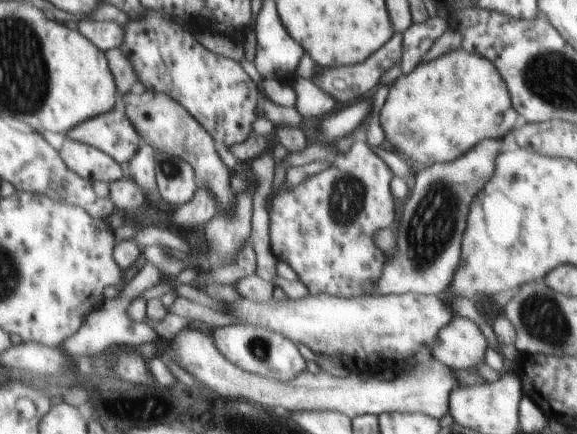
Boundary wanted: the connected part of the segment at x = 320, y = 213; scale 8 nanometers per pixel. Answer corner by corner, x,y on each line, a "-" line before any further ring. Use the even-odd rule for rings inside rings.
355,142
347,153
337,152
335,161
333,161
328,170
325,170
321,175
313,178
308,176
302,183
299,183
297,187
289,187
289,185
285,185
284,182
279,189
275,190
274,193
269,196
268,202
270,202
270,205
267,207
267,211
269,212
271,251
278,261
287,263
287,265
299,275
299,279
303,282
303,285
307,287
310,295
321,295
321,293
325,293
331,296
351,298
371,294
371,291
373,291
373,281
377,281
377,277
381,277
381,269
383,269
387,257
382,250
373,243
373,235
375,235
379,229
391,227
391,225
395,223
395,219
397,219
395,199
390,189
390,184
394,177
394,174
385,164
385,161
374,153
367,143

